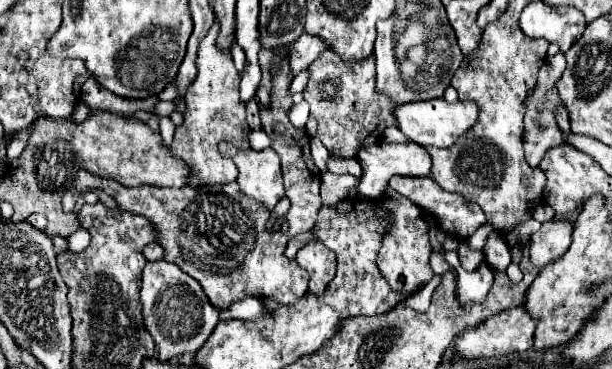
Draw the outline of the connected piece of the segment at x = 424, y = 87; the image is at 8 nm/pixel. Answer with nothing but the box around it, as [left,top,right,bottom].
[374,19,464,105]

